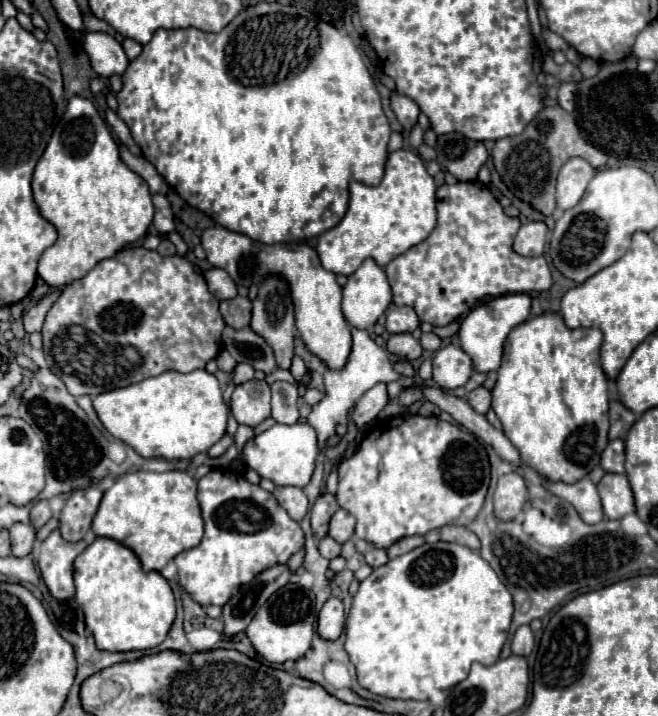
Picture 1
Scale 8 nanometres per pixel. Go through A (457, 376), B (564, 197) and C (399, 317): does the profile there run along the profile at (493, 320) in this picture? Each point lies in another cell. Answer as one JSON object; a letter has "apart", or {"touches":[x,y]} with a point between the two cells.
{"A":{"touches":[467,355]},"B":"apart","C":"apart"}

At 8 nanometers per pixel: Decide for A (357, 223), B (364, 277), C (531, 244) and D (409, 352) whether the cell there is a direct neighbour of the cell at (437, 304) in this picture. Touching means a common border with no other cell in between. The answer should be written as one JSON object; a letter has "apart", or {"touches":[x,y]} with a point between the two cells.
{"A":{"touches":[428,235]},"B":{"touches":[389,285]},"C":{"touches":[520,253]},"D":"apart"}

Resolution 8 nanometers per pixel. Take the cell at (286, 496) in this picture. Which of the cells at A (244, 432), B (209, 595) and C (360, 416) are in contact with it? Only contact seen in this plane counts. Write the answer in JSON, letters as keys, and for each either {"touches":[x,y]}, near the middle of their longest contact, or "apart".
{"A":"apart","B":{"touches":[284,509]},"C":"apart"}

